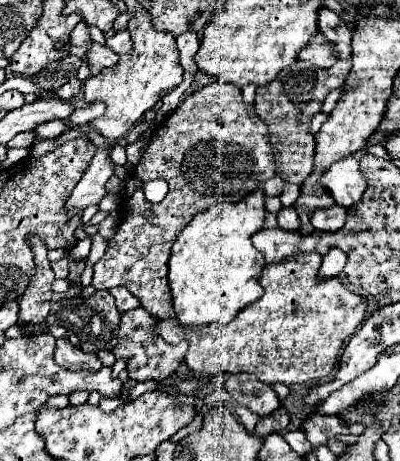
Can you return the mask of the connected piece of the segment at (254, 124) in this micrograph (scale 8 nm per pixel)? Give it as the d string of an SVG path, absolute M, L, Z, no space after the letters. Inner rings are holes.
M223 81L211 83L185 97L165 119L165 127L153 133L133 175L143 183L165 179L169 183L169 193L161 203L149 203L143 189L123 199L123 211L127 211L127 215L109 241L105 255L95 263L93 287L113 289L123 285L153 317L171 319L175 317L167 281L171 245L197 211L205 211L219 201L239 201L257 185L275 177L267 125L257 117L253 105L243 101L237 85ZM145 211L153 211L153 219L145 219Z

